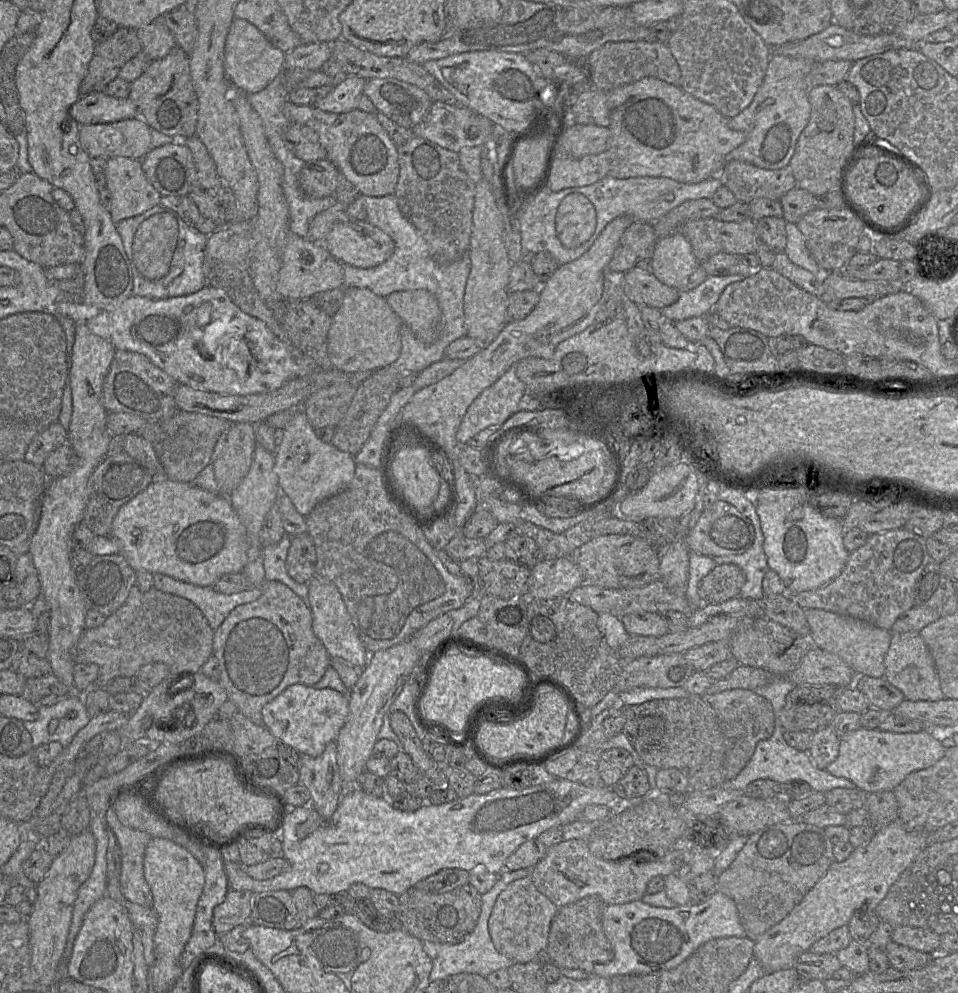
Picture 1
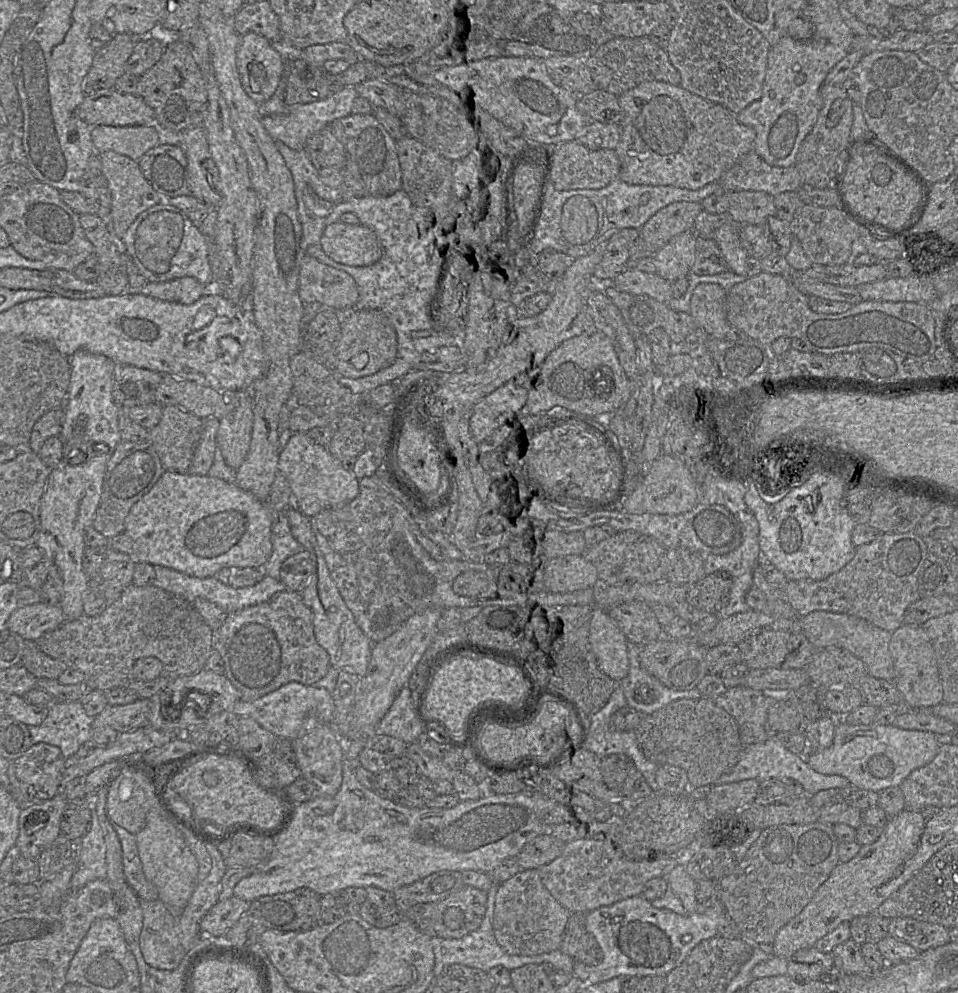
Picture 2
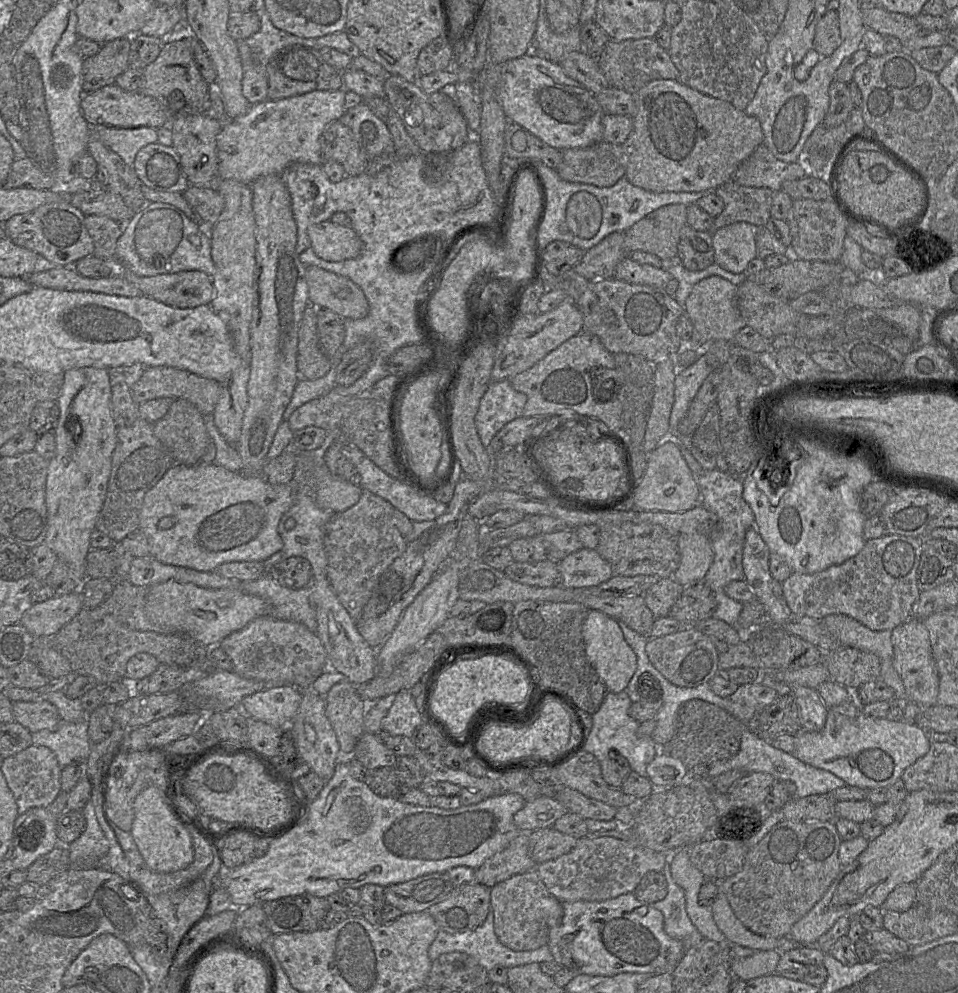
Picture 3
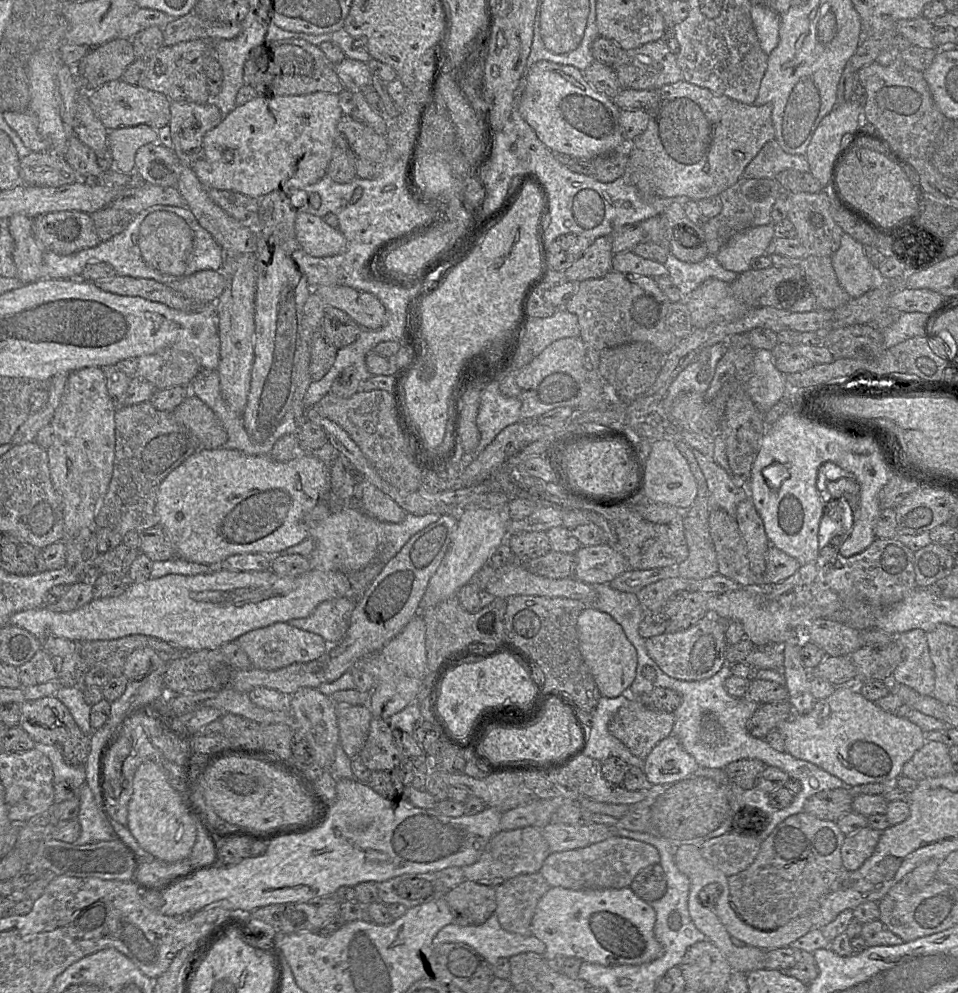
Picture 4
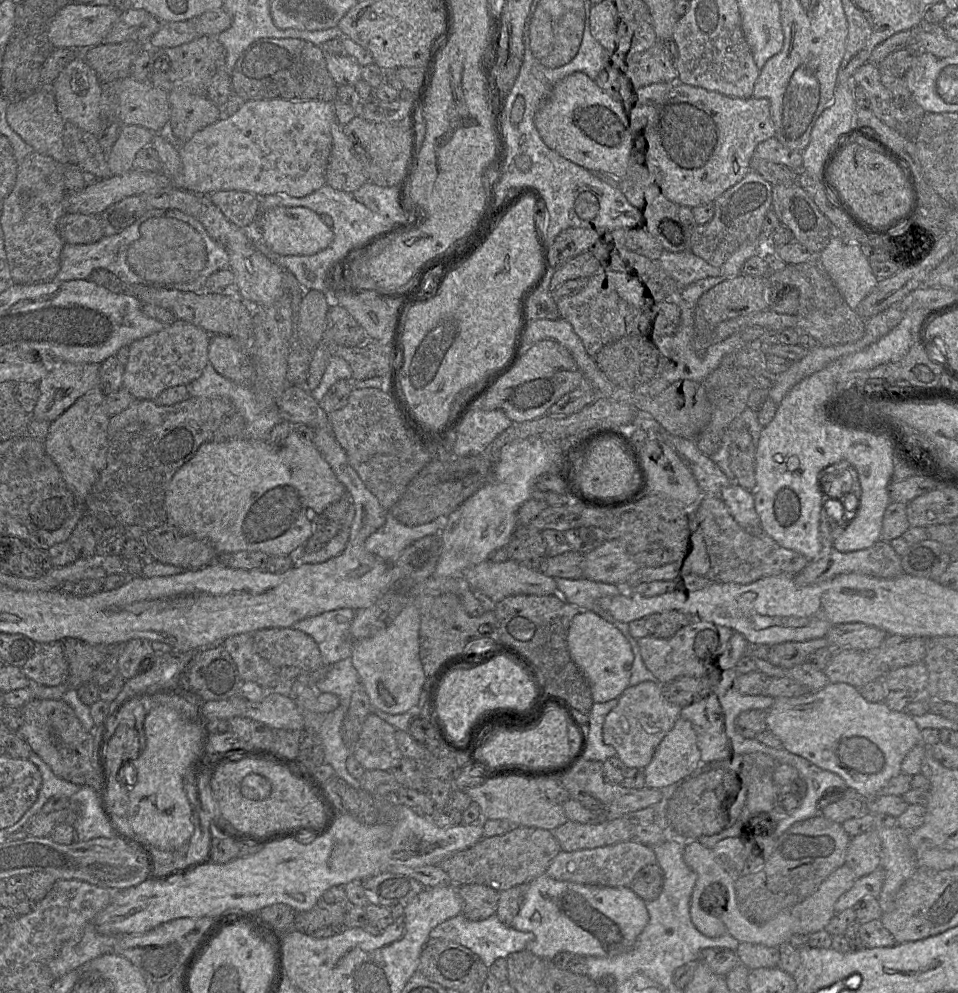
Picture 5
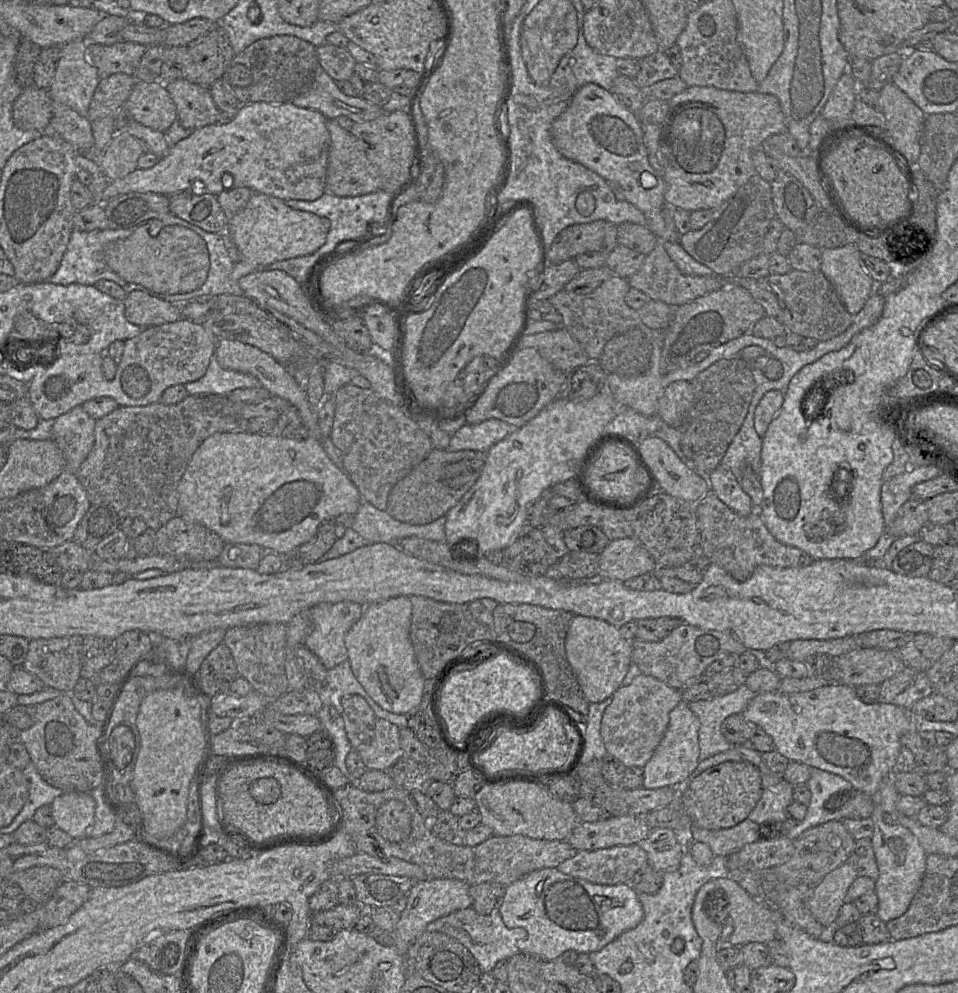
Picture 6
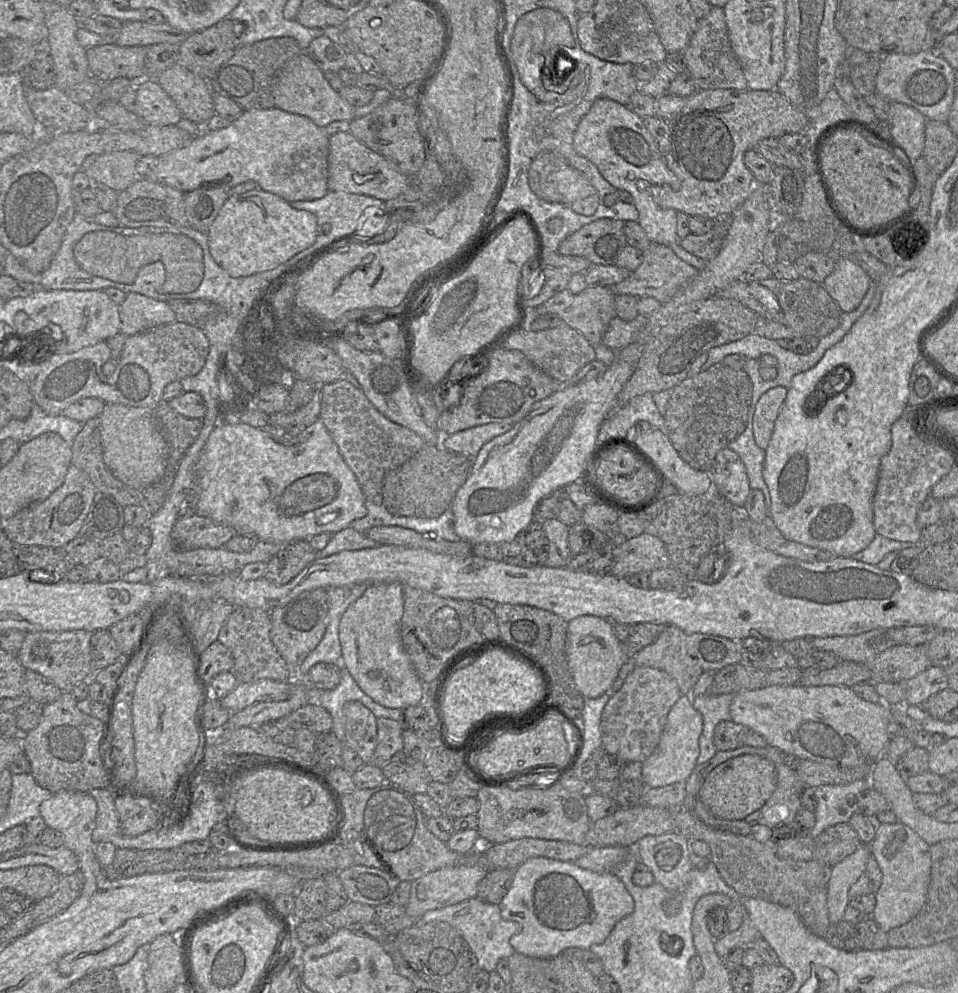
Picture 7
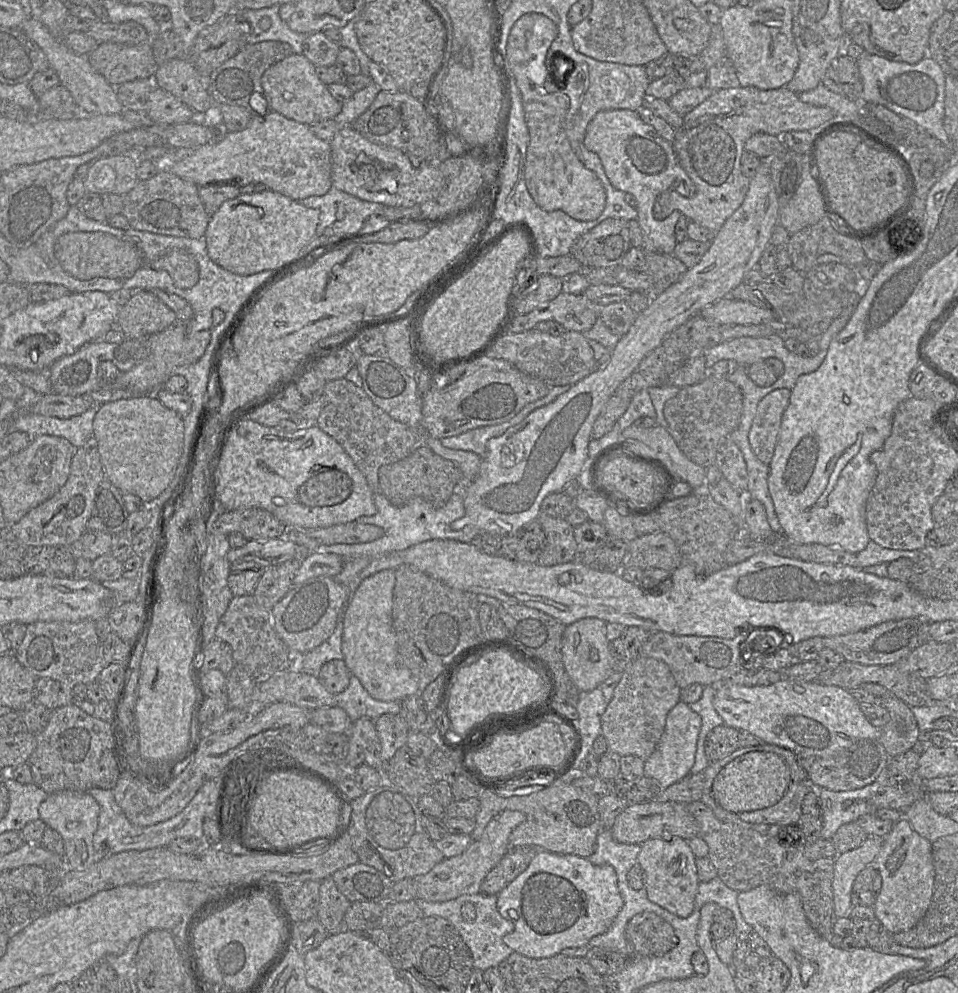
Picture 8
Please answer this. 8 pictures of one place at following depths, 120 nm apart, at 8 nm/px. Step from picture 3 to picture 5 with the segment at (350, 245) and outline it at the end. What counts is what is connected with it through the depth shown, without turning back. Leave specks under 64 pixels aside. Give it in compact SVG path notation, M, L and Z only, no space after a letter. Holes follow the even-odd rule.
M275 207L261 212L260 227L263 242L279 255L313 255L325 249L334 237L320 215L305 207Z

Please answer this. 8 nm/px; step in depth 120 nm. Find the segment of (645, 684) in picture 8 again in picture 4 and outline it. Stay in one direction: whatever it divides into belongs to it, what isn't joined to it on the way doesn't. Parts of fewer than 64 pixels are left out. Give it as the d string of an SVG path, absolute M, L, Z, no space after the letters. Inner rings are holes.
M631 697L629 704L614 714L608 730L633 755L645 760L661 740L671 735L673 725L673 713L649 709Z

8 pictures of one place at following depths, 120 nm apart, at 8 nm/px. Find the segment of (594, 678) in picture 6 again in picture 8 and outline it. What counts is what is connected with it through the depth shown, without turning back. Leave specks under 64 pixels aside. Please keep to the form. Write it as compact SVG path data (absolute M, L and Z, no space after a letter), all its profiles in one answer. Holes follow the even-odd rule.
M584 618L565 627L562 637L562 662L567 675L580 692L598 688L612 673L606 624L607 622L598 618Z

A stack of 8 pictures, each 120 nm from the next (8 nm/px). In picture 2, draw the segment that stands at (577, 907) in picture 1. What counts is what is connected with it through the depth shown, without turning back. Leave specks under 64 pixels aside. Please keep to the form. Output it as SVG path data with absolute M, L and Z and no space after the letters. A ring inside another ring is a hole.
M570 913L559 950L574 962L592 966L602 961L602 950L586 928L585 914Z

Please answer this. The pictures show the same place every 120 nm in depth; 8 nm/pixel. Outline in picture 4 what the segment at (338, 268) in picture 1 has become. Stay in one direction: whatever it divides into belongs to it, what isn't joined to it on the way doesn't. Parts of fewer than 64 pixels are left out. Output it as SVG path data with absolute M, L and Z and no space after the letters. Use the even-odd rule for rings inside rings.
M348 286L312 288L326 306L348 314L362 329L378 330L386 324L383 304L372 294Z

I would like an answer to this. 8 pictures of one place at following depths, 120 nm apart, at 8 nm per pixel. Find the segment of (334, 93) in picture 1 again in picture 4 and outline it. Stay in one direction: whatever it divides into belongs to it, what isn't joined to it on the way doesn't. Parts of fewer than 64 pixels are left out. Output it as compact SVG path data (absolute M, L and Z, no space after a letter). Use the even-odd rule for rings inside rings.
M315 92L306 95L287 95L273 98L255 97L241 106L236 106L229 114L223 116L221 122L203 136L202 155L191 166L201 184L207 189L228 190L241 193L245 196L259 199L269 192L282 189L302 189L319 181L325 174L334 149L335 130L342 117L337 94Z

